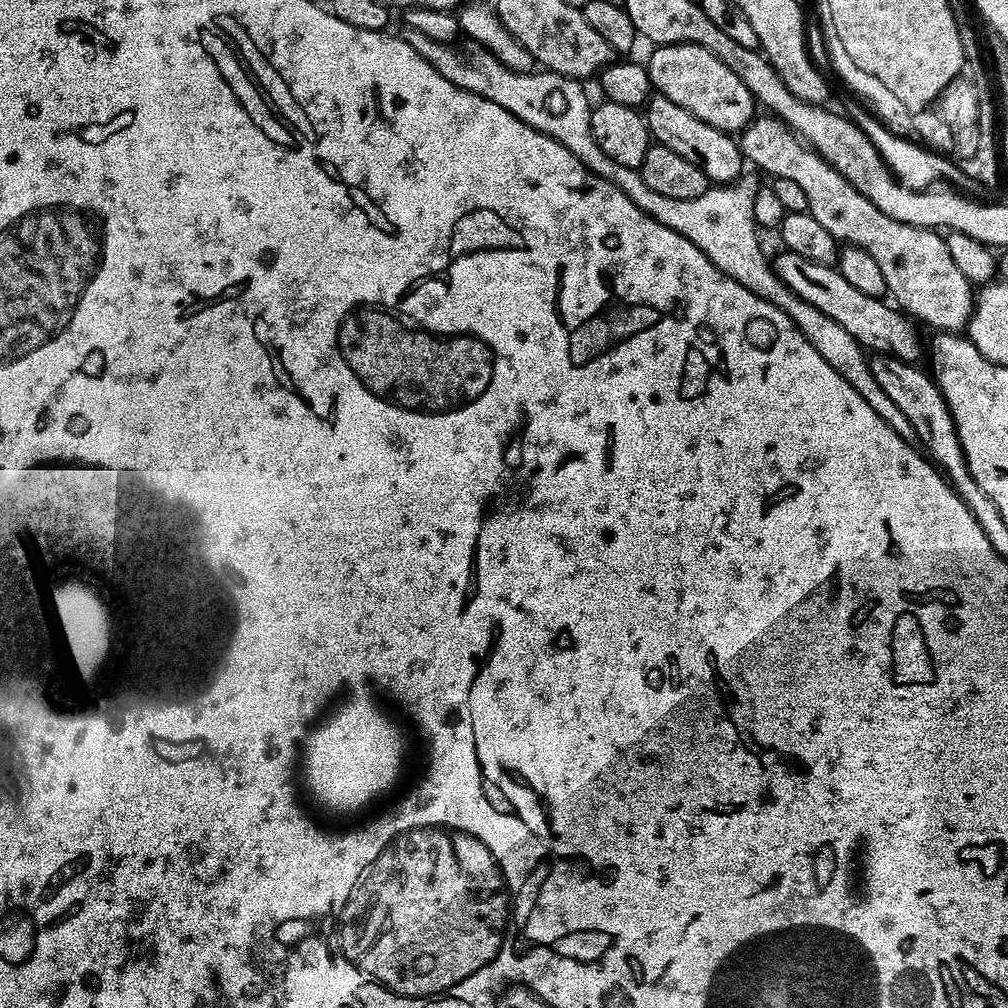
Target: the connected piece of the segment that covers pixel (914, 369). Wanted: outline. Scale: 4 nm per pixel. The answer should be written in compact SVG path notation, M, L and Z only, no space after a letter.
M876 354L871 357L870 363L874 378L878 378L878 386L882 386L882 390L886 390L886 395L890 397L890 402L894 402L894 406L898 406L898 410L910 418L910 426L914 426L917 441L928 448L935 462L946 472L945 477L953 493L968 508L973 520L977 522L980 516L996 516L996 520L1004 520L993 500L978 486L969 472L956 424L935 379L927 371L922 372L916 364L907 364L905 360L893 356Z

